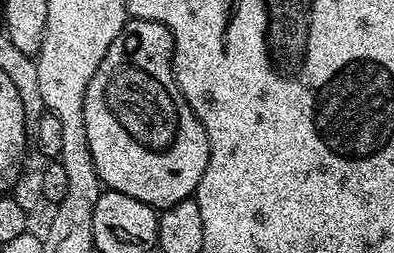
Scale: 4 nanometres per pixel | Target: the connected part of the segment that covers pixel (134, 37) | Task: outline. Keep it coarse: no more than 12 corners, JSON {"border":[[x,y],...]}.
{"border":[[129,18],[85,93],[102,187],[196,195],[209,137],[173,33]]}

